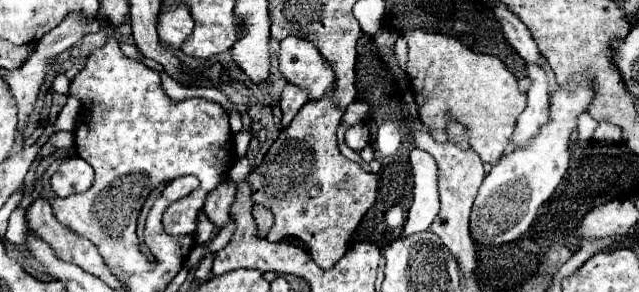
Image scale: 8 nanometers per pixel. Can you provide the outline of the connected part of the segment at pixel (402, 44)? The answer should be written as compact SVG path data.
M399 37L395 44L395 54L398 60L399 68L405 72L406 71L406 63L407 63L407 52L408 52L408 45L407 41L403 39L403 37Z

